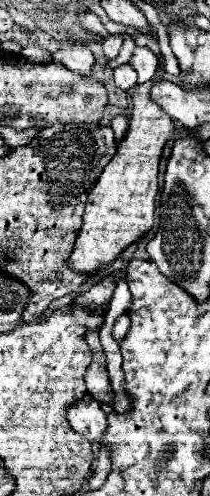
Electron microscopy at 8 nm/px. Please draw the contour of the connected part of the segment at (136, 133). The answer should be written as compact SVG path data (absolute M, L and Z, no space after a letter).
M150 80L134 88L128 130L118 142L116 154L106 164L88 194L84 224L68 260L68 266L76 272L98 274L106 270L126 246L142 238L152 228L154 200L158 194L158 164L162 158L162 148L176 132L172 118L164 114L164 110L150 96L154 84L156 80Z

